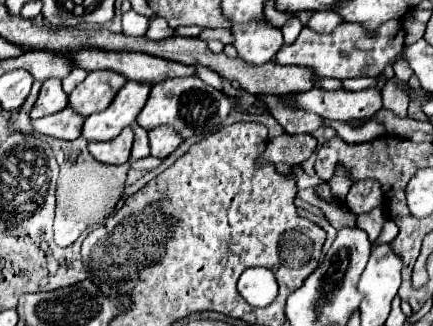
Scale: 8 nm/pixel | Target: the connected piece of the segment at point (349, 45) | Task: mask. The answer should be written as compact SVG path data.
M385 21L377 27L377 31L365 31L361 23L341 23L331 37L323 37L317 31L309 29L307 25L301 29L299 37L291 45L283 45L275 61L281 65L305 65L313 67L321 77L333 77L333 79L349 79L349 77L377 77L383 73L385 65L399 55L403 49L403 25L401 21Z

